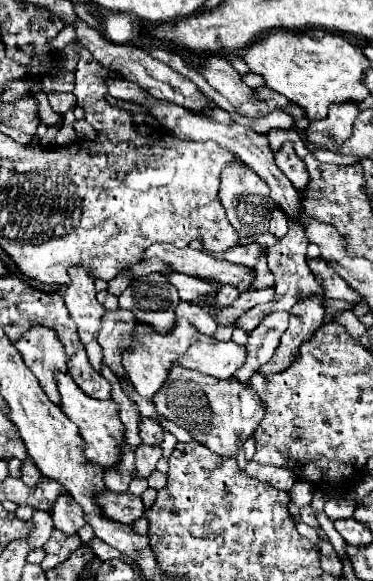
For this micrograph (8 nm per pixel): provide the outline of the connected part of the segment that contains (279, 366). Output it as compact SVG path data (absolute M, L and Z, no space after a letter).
M317 298L297 302L289 314L291 314L289 328L281 336L273 358L259 368L261 374L287 370L293 358L297 358L297 348L301 348L301 344L305 344L315 334L315 330L323 324L323 306Z

